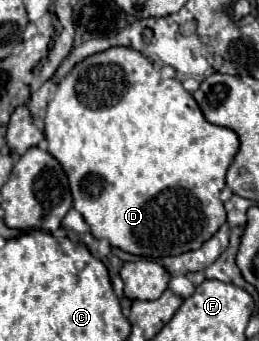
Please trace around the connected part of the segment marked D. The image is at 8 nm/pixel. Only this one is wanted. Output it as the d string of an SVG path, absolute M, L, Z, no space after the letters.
M111 47L103 53L91 55L85 61L81 61L79 65L75 65L73 71L65 79L59 81L59 87L47 105L47 115L43 121L45 121L43 133L45 133L45 139L49 141L49 153L65 169L65 173L69 177L71 195L73 195L73 207L83 215L83 219L87 221L91 235L95 239L107 239L113 247L119 247L133 255L159 259L165 255L179 255L185 251L199 249L225 223L225 209L219 199L219 193L225 187L227 167L239 149L239 137L235 131L231 131L227 127L209 123L203 117L203 113L201 113L199 105L195 103L195 99L191 97L191 93L181 85L181 81L177 81L175 77L163 79L161 71L139 51L127 49L127 47Z

